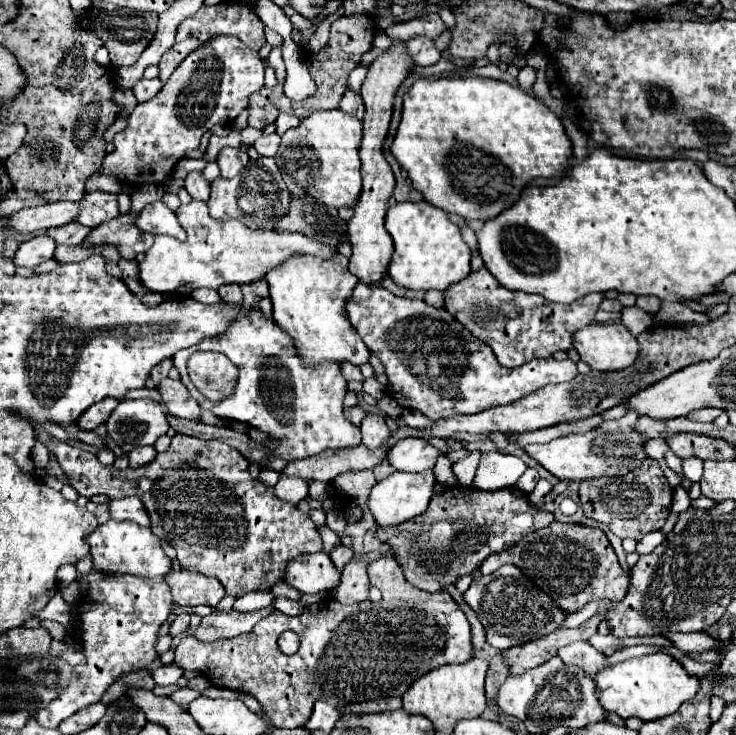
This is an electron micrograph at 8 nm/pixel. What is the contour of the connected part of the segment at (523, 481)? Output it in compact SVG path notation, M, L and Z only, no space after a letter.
M527 468L527 472L517 480L517 488L523 490L525 494L529 494L529 492L533 492L533 488L537 486L537 482L539 482L539 474L537 474L537 470Z

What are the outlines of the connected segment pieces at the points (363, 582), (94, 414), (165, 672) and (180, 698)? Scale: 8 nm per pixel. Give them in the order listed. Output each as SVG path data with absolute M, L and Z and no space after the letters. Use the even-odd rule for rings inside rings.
M389 549L386 552L370 552L365 554L361 560L351 558L351 562L345 564L343 572L341 572L341 584L335 592L335 600L339 602L361 602L367 598L367 590L369 590L369 578L367 578L367 564L379 558L379 556L395 557L393 551Z
M105 398L103 402L95 402L93 406L89 406L89 408L79 416L77 426L79 426L81 430L93 430L93 428L101 426L101 424L109 418L109 414L115 410L115 406L117 406L117 400L115 400L115 398Z
M171 664L171 666L159 666L157 670L153 670L153 680L155 684L159 686L173 686L177 684L177 680L181 678L183 670L177 666L177 664Z
M181 688L177 692L171 694L171 698L177 702L177 704L189 704L191 700L201 696L201 693L196 690L187 690L187 688Z

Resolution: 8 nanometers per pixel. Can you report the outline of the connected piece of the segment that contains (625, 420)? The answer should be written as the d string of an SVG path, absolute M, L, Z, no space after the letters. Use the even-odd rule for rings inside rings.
M629 410L619 420L607 420L587 434L569 434L547 444L531 444L525 446L525 452L559 480L587 480L603 474L623 476L635 470L635 466L639 466L639 462L647 456L643 450L645 440L633 432L637 418L639 414L635 410Z

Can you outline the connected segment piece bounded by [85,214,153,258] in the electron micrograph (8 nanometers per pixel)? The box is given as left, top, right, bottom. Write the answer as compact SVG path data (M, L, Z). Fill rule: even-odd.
M119 214L117 218L103 222L101 226L91 230L91 234L85 238L85 244L87 246L103 242L115 244L123 258L135 258L135 254L147 252L151 248L153 234L141 232L135 226L135 216L137 214L125 214L125 216Z

